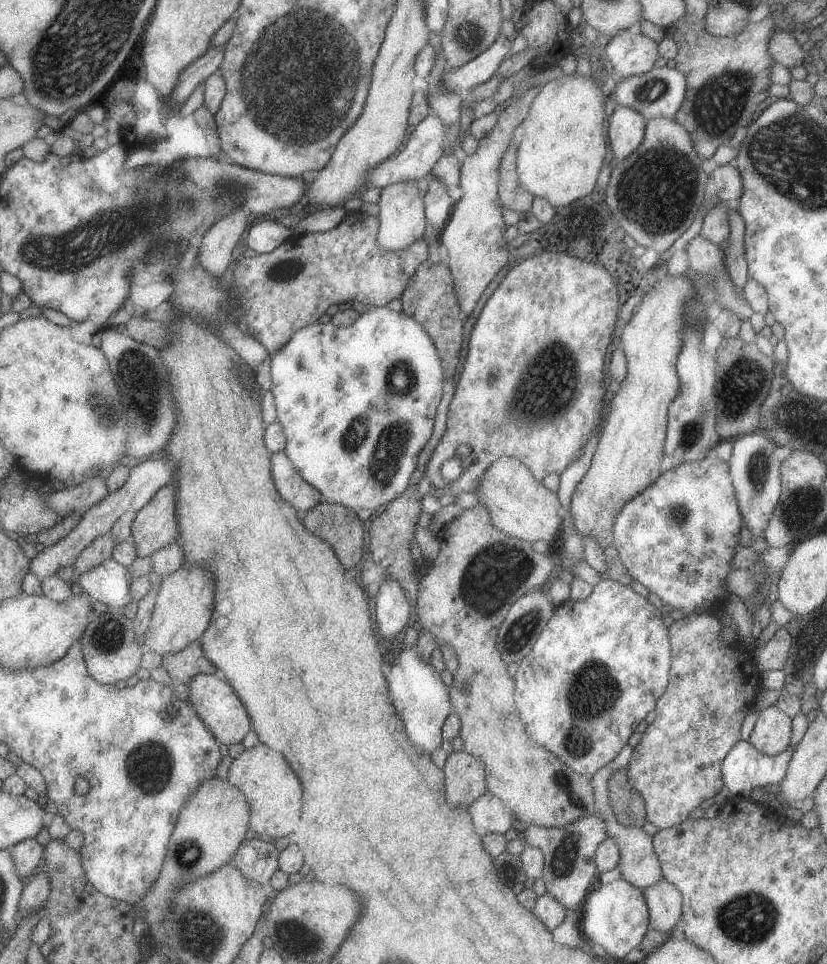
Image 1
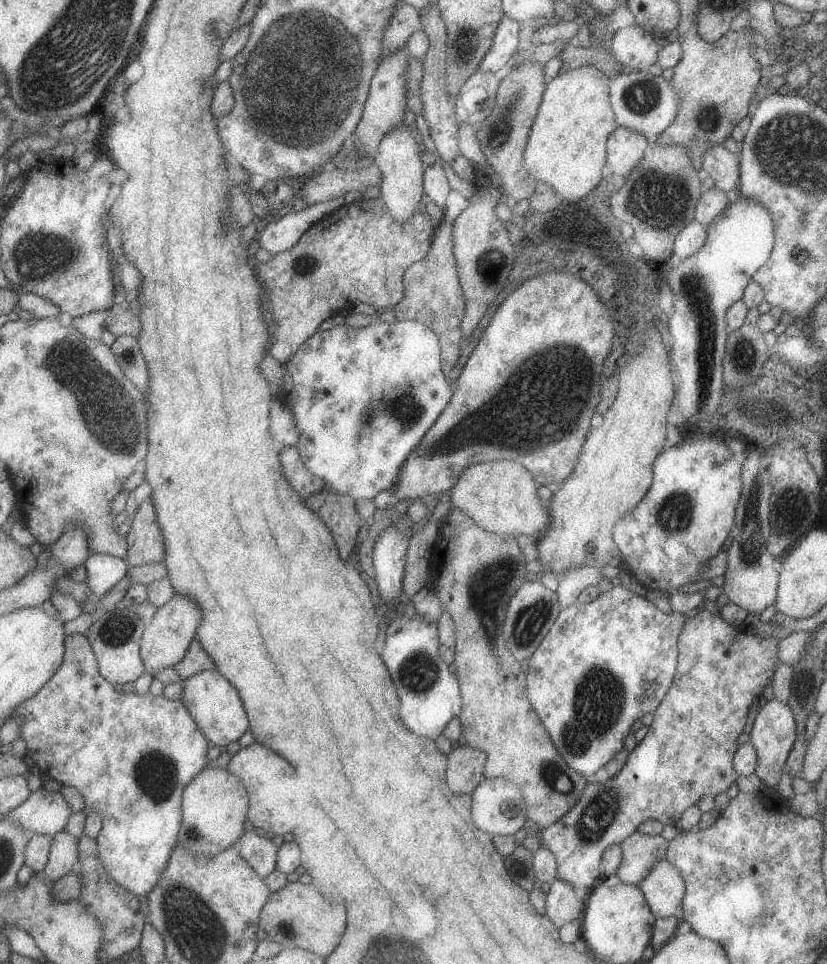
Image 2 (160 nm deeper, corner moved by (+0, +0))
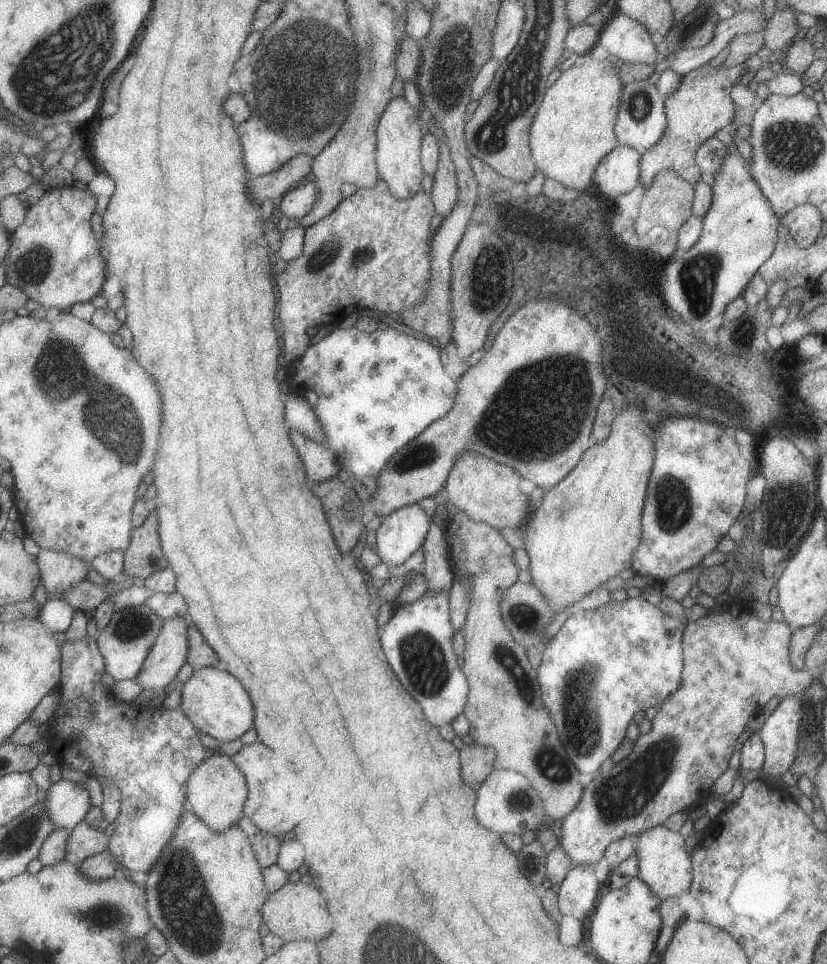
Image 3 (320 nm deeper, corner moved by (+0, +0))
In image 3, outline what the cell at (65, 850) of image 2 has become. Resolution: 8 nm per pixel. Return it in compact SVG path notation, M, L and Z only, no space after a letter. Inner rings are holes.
M80 821L70 831L67 855L64 861L79 864L85 858L100 854L107 849L109 836L104 831Z

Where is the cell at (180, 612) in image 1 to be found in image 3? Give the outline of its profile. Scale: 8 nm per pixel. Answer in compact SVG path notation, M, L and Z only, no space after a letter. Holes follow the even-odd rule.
M172 617L165 619L162 630L152 645L138 676L142 690L160 690L168 687L176 674L187 662L189 642L187 637L188 619Z

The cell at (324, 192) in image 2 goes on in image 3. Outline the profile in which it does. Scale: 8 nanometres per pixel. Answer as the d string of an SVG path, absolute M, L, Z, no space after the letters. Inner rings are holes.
M315 180L304 181L284 193L277 201L277 215L284 215L288 220L298 222L313 207L316 197Z

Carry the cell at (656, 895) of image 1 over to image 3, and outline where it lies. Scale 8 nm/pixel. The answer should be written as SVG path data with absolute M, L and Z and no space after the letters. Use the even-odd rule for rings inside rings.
M658 825L641 832L634 839L635 855L639 860L639 877L653 888L661 902L668 897L679 897L682 892L689 890L693 881L693 860L691 853L686 849L686 839L678 831L672 831L665 825Z

